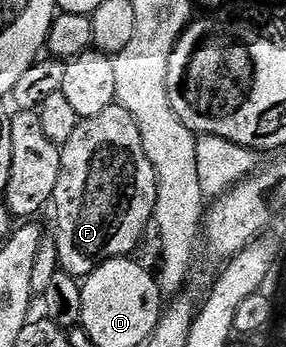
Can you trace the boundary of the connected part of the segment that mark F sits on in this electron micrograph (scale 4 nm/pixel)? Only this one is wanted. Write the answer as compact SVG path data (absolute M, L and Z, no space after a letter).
M117 104L104 108L91 118L83 118L78 123L72 140L61 146L62 171L56 184L52 199L52 211L58 221L58 264L61 273L71 274L74 278L85 280L98 266L103 266L113 258L128 258L142 242L142 233L146 225L151 225L156 200L158 199L158 181L152 168L152 160L144 152L144 140L140 128L128 112L128 108Z

